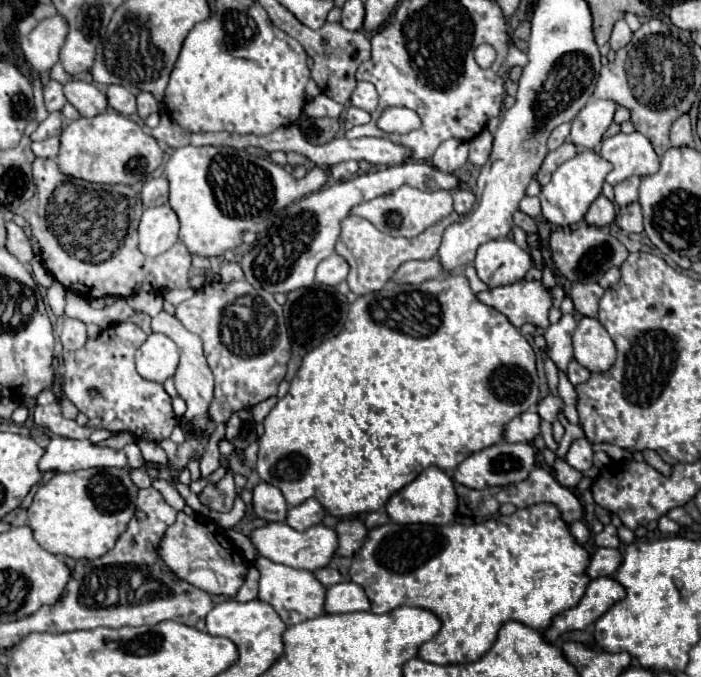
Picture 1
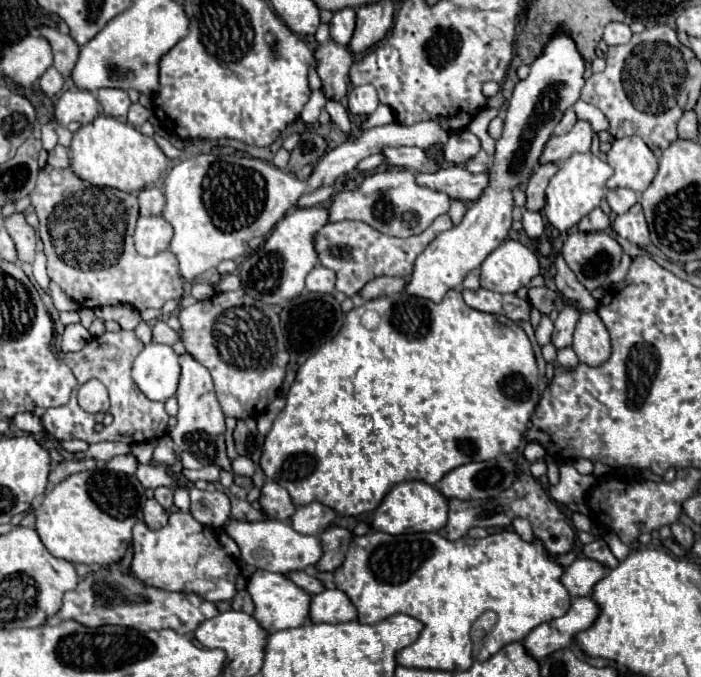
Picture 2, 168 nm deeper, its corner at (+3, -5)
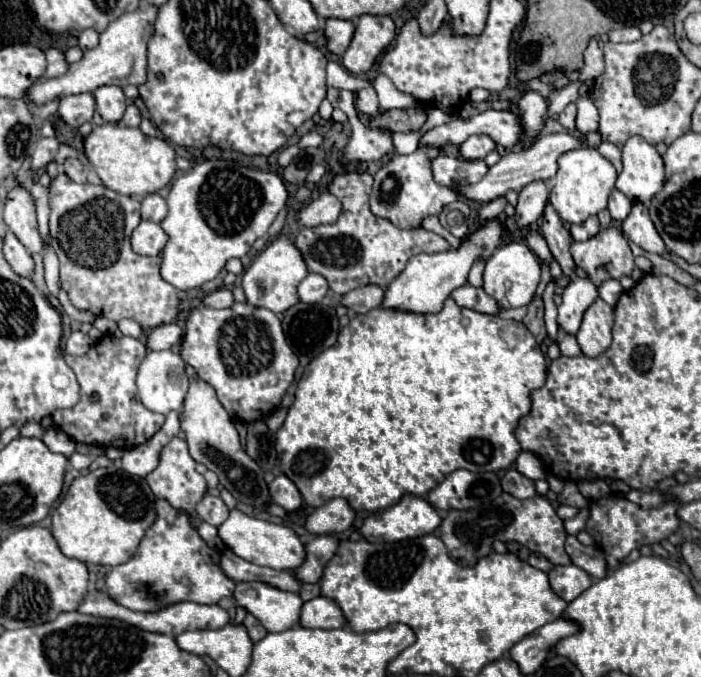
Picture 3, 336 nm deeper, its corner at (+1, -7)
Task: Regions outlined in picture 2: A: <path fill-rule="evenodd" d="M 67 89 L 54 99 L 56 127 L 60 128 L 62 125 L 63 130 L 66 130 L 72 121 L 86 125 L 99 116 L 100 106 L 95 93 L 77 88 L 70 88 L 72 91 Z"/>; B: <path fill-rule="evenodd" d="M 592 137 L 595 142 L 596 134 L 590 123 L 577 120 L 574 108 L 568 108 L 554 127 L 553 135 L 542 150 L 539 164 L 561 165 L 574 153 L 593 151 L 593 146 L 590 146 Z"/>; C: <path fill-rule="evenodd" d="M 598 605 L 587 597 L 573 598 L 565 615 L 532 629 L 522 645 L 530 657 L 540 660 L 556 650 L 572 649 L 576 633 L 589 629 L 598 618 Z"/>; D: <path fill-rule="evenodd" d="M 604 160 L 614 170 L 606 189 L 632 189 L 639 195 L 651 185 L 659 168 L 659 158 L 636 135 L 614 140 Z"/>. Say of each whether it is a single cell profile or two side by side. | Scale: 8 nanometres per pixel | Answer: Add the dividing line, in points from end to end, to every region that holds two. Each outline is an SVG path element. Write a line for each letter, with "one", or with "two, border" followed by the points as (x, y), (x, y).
A: one
B: two, border (577, 120), (566, 133), (553, 134)
C: one
D: one

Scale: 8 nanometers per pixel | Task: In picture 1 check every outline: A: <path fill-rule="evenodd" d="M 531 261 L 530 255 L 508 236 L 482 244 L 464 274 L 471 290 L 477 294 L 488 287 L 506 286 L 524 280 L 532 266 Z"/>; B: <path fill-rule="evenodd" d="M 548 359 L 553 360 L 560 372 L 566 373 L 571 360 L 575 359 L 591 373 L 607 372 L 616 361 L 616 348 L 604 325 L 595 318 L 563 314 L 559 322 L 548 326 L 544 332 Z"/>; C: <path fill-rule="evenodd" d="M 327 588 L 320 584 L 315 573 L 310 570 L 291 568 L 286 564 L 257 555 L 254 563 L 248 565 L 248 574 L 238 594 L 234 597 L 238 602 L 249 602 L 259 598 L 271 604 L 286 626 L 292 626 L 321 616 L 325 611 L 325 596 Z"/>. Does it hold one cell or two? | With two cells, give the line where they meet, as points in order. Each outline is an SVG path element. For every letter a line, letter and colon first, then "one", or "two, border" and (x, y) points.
A: two, border (471, 263), (476, 275), (487, 287)
B: two, border (579, 318), (571, 336), (572, 355), (574, 358)
C: two, border (254, 563), (259, 573), (257, 583), (258, 597)

